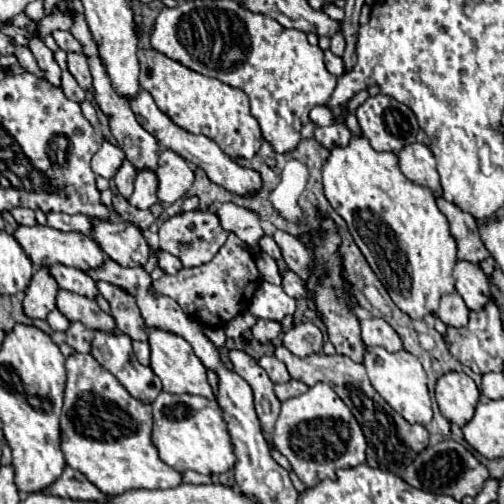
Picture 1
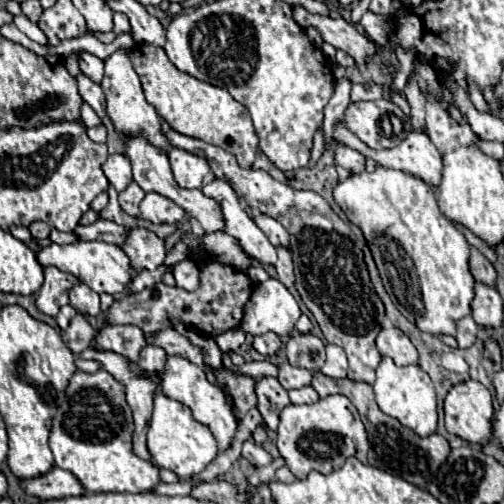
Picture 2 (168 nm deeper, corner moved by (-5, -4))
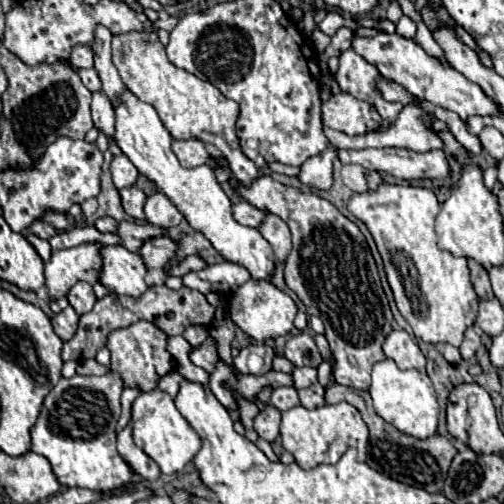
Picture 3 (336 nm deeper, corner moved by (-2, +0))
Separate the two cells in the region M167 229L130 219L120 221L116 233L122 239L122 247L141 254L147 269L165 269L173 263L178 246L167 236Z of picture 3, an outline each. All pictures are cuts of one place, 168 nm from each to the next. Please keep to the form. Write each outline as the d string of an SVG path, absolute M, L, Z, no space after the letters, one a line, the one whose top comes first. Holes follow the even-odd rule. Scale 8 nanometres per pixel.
M120 221L116 233L122 239L122 247L128 251L139 252L143 243L148 239L159 238L167 235L168 228L156 227L152 223L129 221Z
M162 235L159 238L148 239L139 251L147 269L165 269L173 263L177 253L178 243L171 237Z

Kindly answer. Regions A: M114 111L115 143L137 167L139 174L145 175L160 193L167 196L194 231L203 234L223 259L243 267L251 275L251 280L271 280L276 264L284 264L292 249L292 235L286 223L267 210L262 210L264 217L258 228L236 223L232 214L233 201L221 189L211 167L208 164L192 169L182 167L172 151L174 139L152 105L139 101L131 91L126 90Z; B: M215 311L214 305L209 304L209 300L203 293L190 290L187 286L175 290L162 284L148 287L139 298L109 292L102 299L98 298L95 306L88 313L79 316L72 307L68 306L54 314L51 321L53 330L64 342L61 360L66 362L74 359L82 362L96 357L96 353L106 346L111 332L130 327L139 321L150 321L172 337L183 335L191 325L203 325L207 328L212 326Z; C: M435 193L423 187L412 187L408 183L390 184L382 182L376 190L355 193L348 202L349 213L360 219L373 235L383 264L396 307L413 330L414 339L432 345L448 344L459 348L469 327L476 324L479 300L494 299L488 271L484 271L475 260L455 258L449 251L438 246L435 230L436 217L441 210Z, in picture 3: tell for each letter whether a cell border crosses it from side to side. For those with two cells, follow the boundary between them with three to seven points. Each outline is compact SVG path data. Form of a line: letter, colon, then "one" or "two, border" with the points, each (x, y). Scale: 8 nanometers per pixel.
A: two, border (258, 228), (258, 232), (270, 244), (276, 263)
B: two, border (80, 316), (74, 333), (63, 341)
C: two, border (468, 260), (467, 267), (470, 283), (479, 299)

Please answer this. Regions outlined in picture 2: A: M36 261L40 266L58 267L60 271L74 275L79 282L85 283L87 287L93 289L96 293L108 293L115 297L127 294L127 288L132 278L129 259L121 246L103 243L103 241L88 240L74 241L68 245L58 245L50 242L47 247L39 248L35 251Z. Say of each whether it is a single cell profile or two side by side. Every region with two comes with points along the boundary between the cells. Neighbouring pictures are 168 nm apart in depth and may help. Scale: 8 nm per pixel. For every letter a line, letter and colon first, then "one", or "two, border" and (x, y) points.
A: one

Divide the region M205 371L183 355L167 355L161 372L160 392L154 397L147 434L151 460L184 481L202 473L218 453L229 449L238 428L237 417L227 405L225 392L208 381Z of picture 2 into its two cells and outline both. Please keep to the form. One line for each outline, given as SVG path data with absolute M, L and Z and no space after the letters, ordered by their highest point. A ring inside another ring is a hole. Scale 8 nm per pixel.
M167 355L164 368L161 372L159 390L166 397L184 403L192 410L192 416L199 423L203 423L213 432L218 443L219 453L223 453L232 446L238 428L235 412L230 410L225 399L225 392L206 377L206 370L197 363L192 363L183 355Z
M158 392L154 397L154 408L147 434L147 448L151 460L161 468L173 471L181 480L191 480L194 475L204 471L218 457L216 438L209 427L199 423L192 410L184 403L166 397Z

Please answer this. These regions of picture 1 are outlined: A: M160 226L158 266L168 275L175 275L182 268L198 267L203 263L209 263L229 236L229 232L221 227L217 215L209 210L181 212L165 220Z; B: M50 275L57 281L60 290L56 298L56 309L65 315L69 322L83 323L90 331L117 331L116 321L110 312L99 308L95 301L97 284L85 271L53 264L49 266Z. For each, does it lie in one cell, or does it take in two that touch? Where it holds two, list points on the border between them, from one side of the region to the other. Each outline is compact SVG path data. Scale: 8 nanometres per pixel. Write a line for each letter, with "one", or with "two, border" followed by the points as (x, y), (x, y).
A: two, border (159, 249), (174, 254), (180, 260), (183, 267)
B: two, border (60, 289), (70, 290), (83, 296), (94, 298)

